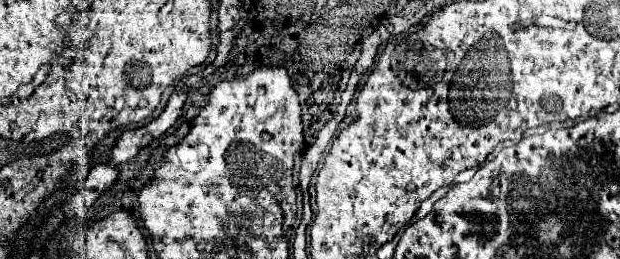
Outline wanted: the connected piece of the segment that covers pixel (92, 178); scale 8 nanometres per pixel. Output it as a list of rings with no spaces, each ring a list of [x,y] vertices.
[[[95,165],[89,175],[85,177],[85,181],[77,187],[79,191],[81,189],[89,189],[89,191],[95,191],[95,201],[101,196],[101,191],[105,191],[117,177],[117,169],[111,167],[111,165]]]

